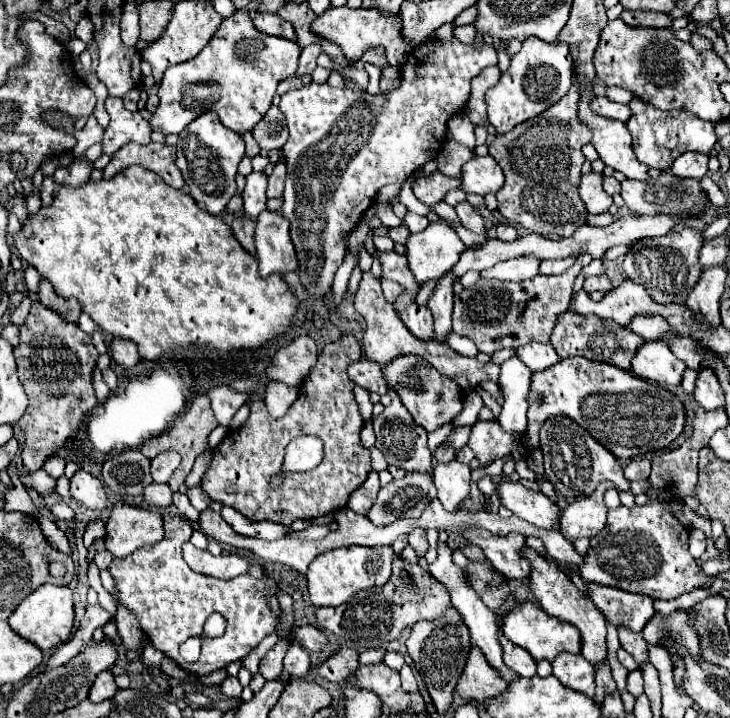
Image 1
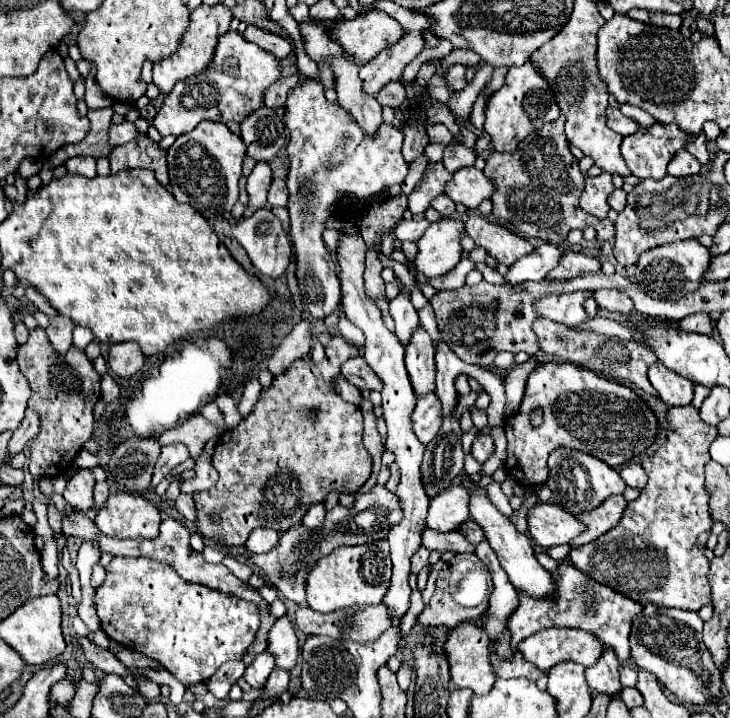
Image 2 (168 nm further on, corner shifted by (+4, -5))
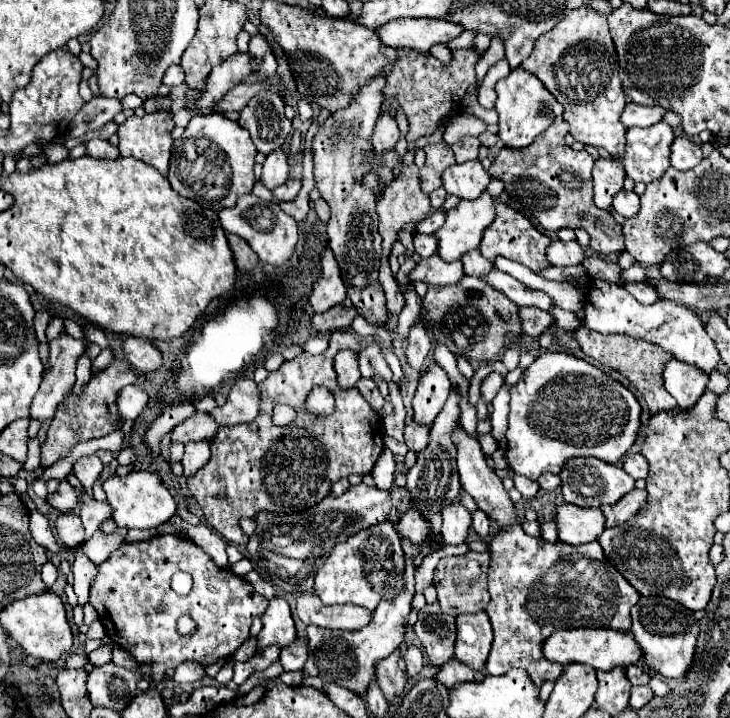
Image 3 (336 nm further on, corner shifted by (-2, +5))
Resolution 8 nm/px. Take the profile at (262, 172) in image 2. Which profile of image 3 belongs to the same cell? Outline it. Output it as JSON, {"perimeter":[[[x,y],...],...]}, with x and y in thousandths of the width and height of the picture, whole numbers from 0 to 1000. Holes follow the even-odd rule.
{"perimeter":[[[379,206],[366,217],[366,223],[360,228],[358,253],[374,265],[374,262],[385,259],[388,253],[393,253],[393,248],[396,248],[396,214],[393,214],[393,209]]]}

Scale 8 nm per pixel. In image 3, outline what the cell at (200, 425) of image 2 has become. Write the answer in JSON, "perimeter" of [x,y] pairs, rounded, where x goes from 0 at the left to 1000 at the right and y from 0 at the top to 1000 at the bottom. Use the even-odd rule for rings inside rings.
{"perimeter":[[[341,526],[325,529],[314,546],[311,563],[289,574],[289,579],[295,579],[300,593],[344,588],[349,585],[352,577],[355,577],[355,540],[349,529],[341,529]]]}

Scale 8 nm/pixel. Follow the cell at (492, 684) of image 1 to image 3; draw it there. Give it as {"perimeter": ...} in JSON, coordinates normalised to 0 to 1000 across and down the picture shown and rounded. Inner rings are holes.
{"perimeter":[[[667,852],[629,855],[623,869],[626,869],[623,916],[640,925],[642,930],[662,936],[662,925],[667,922],[675,894],[675,877]]]}

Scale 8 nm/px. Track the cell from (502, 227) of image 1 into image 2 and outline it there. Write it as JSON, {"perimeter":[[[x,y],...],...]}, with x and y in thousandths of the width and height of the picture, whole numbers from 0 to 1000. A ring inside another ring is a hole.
{"perimeter":[[[648,298],[637,309],[637,318],[656,343],[662,343],[678,362],[695,370],[700,370],[711,357],[719,357],[730,348],[730,340],[684,312],[673,312],[656,298]]]}

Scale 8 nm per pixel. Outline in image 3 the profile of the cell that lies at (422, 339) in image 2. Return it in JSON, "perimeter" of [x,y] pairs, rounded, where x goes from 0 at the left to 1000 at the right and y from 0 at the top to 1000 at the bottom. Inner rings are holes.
{"perimeter":[[[590,507],[585,518],[577,524],[568,554],[566,554],[566,585],[585,596],[593,593],[599,577],[607,571],[612,552],[618,546],[618,535],[612,521],[601,507]]]}

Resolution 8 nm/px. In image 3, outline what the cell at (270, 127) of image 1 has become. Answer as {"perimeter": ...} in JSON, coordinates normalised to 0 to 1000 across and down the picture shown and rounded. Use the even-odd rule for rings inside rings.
{"perimeter":[[[368,125],[349,131],[327,156],[325,170],[341,181],[349,206],[360,214],[385,206],[399,187],[399,170],[390,164],[390,142]]]}

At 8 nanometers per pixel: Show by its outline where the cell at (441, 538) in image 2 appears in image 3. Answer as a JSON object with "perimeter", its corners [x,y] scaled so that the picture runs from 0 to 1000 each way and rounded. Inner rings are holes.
{"perimeter":[[[568,710],[549,713],[541,727],[544,727],[541,735],[549,749],[568,755],[568,752],[579,752],[579,747],[585,747],[585,724],[579,724],[579,719],[574,719],[574,713],[568,713]]]}

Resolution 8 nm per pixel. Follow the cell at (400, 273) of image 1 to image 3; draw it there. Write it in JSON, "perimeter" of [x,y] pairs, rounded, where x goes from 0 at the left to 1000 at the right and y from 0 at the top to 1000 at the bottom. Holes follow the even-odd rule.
{"perimeter":[[[571,446],[560,462],[560,471],[558,471],[558,487],[555,487],[558,507],[574,518],[579,513],[579,504],[582,504],[588,485],[590,485],[590,471],[588,471],[582,454]]]}

